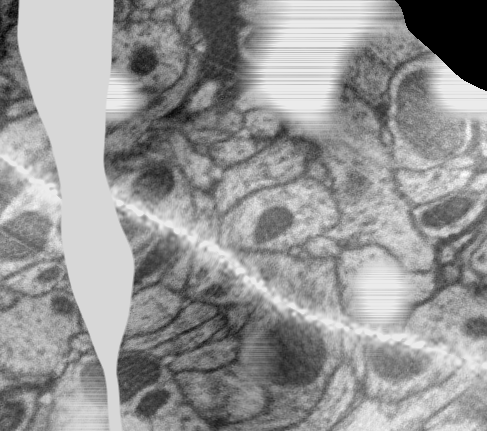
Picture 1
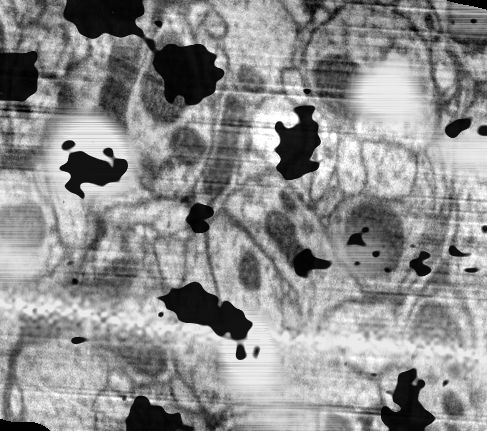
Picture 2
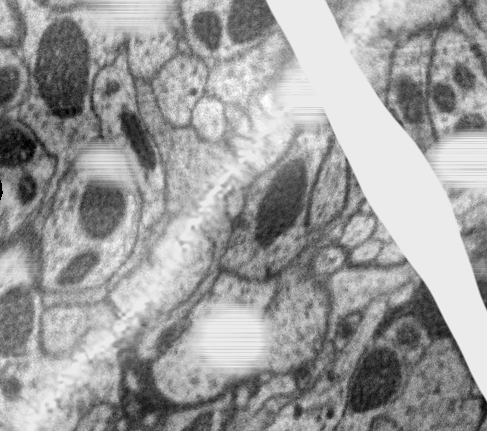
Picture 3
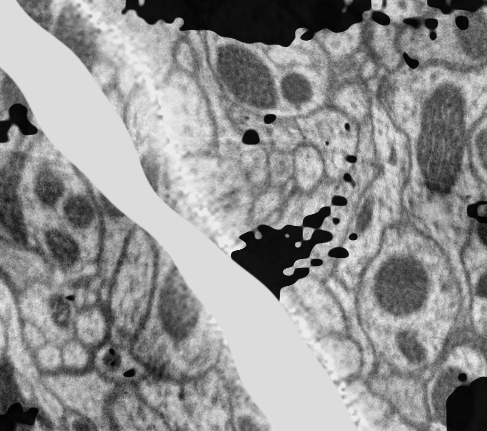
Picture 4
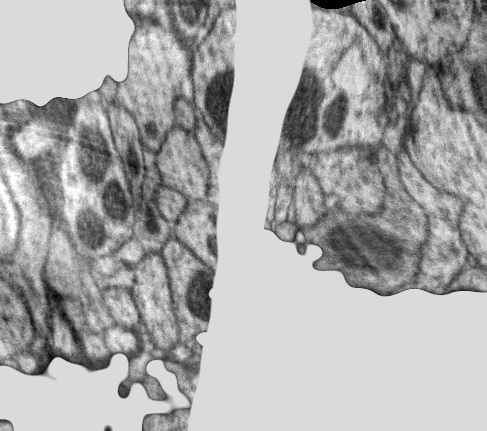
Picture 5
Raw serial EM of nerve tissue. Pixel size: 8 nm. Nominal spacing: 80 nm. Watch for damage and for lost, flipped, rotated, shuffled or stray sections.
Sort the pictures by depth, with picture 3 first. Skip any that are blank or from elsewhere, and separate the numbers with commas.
3, 4, 5, 1, 2

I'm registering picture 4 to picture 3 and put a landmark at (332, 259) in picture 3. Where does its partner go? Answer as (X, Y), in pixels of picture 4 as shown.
(97, 359)

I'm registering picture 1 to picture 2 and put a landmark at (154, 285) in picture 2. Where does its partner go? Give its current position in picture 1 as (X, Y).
(247, 129)

